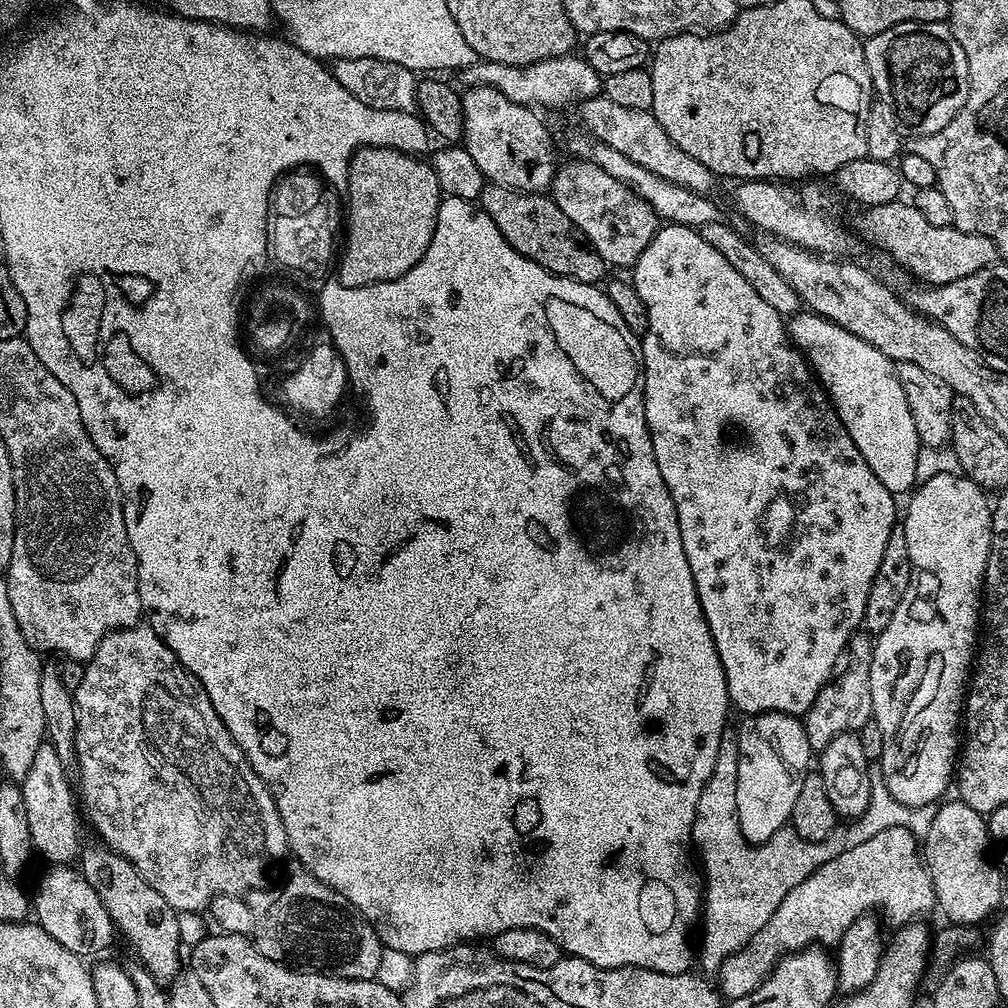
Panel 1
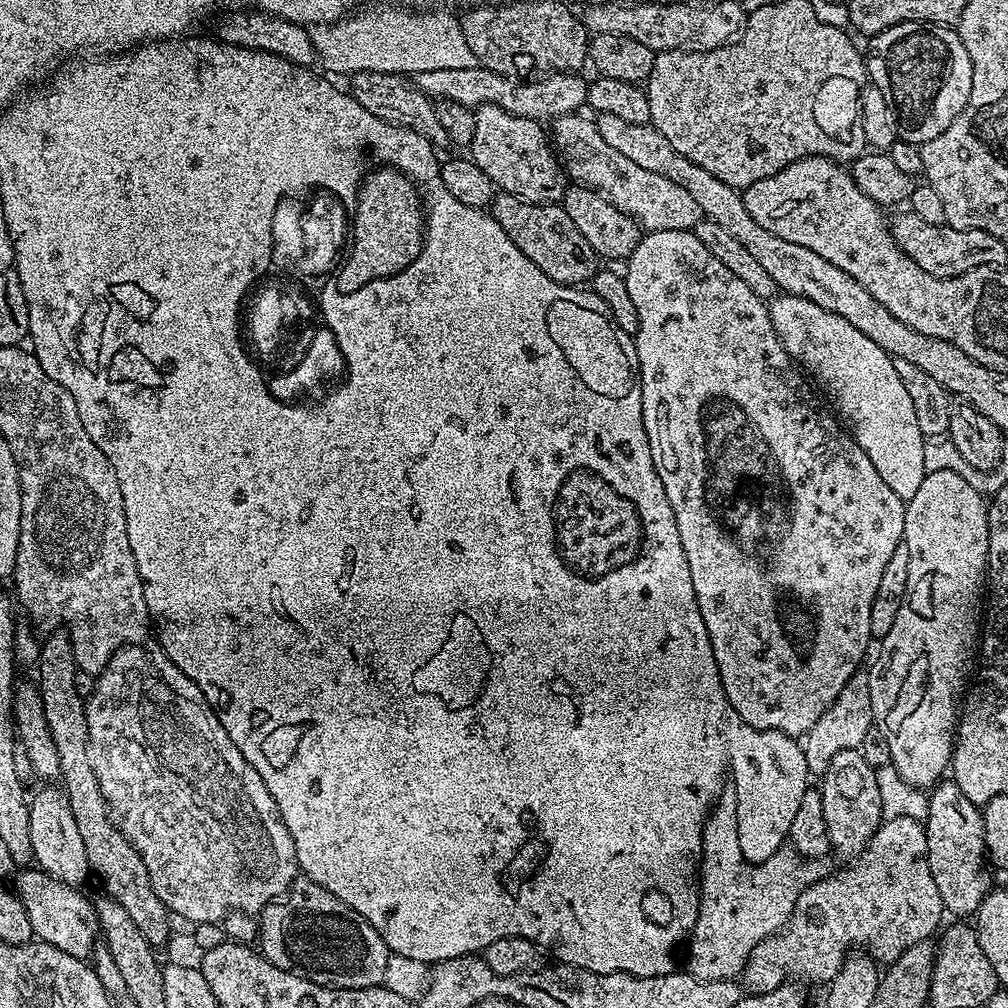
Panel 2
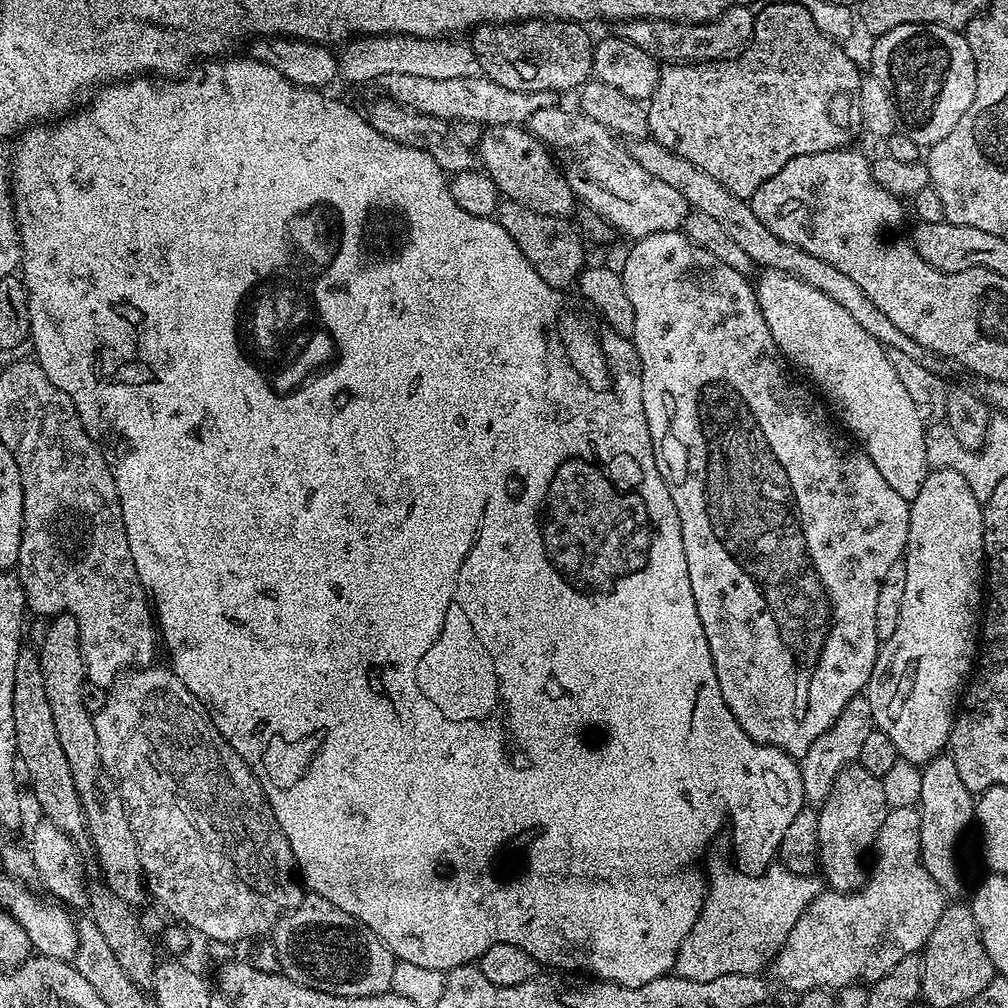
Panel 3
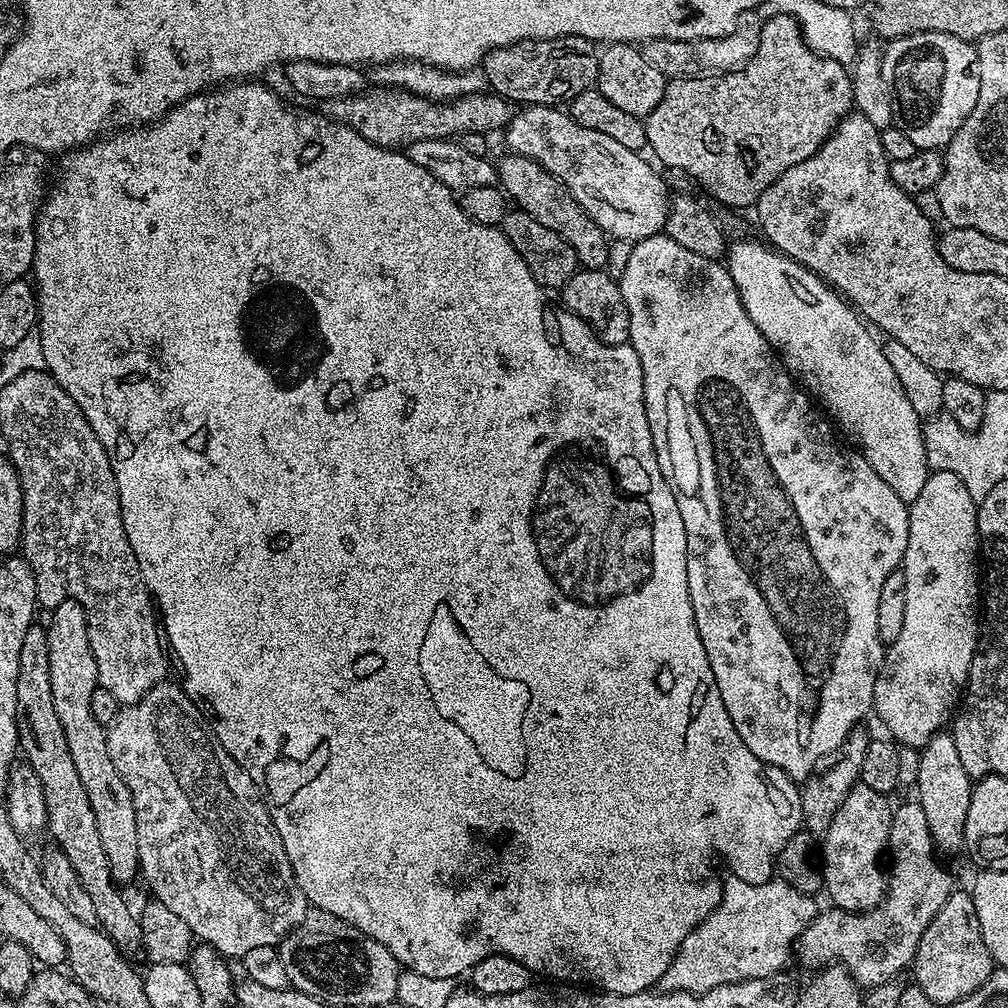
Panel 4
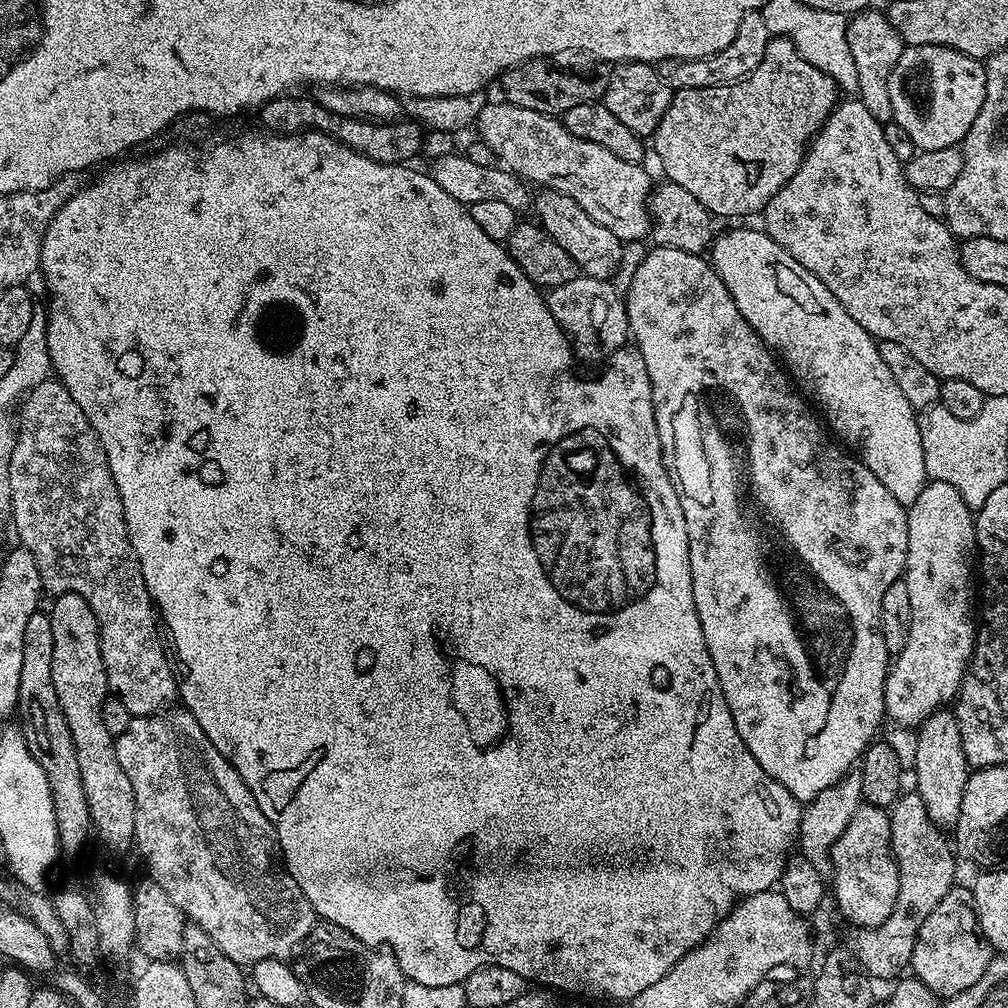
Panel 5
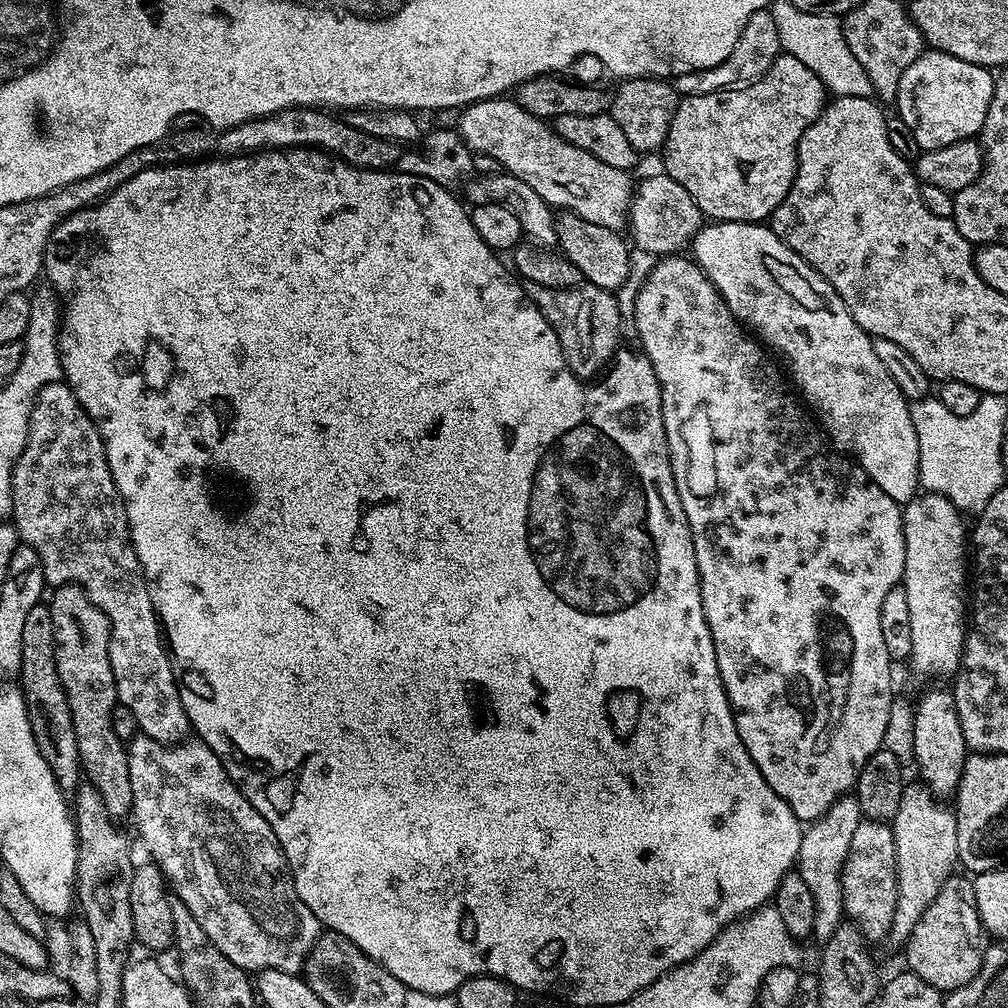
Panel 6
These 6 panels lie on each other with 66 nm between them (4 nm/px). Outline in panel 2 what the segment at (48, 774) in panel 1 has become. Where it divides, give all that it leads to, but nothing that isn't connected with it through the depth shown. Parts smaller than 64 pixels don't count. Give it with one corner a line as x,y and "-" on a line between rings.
44,786
37,796
31,797
28,809
30,810
30,846
35,867
52,876
56,881
66,882
72,887
81,887
83,881
90,876
88,859
86,858
86,845
78,835
78,825
74,822
74,814
68,805
68,798
56,786

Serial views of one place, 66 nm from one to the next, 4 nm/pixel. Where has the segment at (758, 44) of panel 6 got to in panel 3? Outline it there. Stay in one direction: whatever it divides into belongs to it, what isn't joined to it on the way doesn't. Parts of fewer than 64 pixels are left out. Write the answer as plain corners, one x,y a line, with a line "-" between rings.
727,8
717,20
710,20
707,24
686,24
674,20
625,20
619,25
618,34
634,42
634,46
642,46
642,50
646,50
660,62
723,60
729,54
743,49
752,39
756,17
750,8

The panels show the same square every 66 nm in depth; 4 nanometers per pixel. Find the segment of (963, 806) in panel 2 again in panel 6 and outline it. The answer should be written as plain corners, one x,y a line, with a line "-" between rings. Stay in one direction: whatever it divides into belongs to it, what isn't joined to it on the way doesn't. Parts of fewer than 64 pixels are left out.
946,687
934,688
920,701
915,701
914,711
914,754
915,767
920,767
919,779
927,784
937,798
948,798
960,785
964,762
970,755
970,749
964,743
962,726
956,713
956,699

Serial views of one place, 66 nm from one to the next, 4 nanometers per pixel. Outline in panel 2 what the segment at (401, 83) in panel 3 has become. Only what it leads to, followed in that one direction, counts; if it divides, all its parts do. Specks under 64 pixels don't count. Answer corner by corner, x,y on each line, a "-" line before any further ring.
477,66
466,70
420,72
414,77
414,83
429,98
453,100
473,110
481,104
493,104
515,116
548,122
558,116
579,113
587,105
589,81
582,77
574,72
549,72
539,78
513,78

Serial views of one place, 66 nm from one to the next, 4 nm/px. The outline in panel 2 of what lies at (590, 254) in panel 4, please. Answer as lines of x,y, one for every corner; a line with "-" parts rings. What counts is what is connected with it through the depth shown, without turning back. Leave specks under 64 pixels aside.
481,104
475,109
474,138
470,145
470,159
486,174
490,174
493,185
500,192
509,192
512,196
522,198
531,204
560,204
564,199
566,187
566,172
550,143
549,133
545,125
539,120
522,118
502,110
502,106
493,104

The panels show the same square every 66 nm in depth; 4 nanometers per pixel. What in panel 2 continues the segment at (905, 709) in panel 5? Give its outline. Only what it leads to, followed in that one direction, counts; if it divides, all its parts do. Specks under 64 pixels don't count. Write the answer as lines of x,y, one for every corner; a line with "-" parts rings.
938,470
925,475
922,486
918,486
918,494
914,494
914,498
906,501
904,513
906,514
906,522
904,523
902,543
908,548
910,554
910,578
906,586
904,601
898,610
898,618
894,618
894,626
890,626
890,634
886,634
879,641
880,653
877,654
872,668
867,669
868,693
870,694
870,706
872,707
875,727
880,728
882,734
886,734
886,742
890,742
890,754
892,755
894,770
898,770
898,774
902,774
902,778
910,786
928,790
940,783
952,763
958,709
961,707
962,693
965,691
966,681
969,679
968,663
971,660
973,663
978,652
978,617
982,612
982,593
986,588
986,573
988,571
988,504
982,493
974,490
974,486
970,486
970,482
966,482
966,478
962,478
962,474
954,474
954,470

